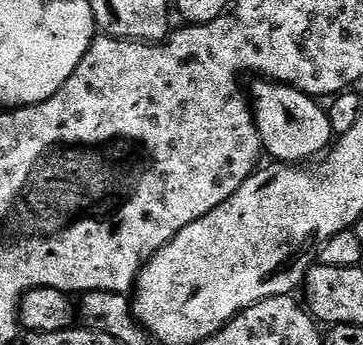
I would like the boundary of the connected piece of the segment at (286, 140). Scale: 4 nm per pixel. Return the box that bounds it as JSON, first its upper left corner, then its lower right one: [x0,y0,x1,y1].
[251,80,335,164]

